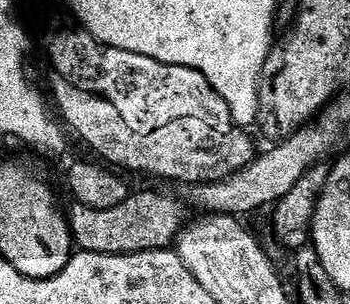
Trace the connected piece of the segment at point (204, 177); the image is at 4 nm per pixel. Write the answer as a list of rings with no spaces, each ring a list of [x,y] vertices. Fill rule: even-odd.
[[[68,81],[56,83],[58,84],[54,91],[58,94],[58,107],[62,110],[61,118],[65,126],[71,132],[74,130],[99,155],[97,158],[111,168],[121,169],[123,172],[139,171],[140,174],[151,175],[154,179],[171,179],[174,183],[180,183],[179,185],[189,185],[220,182],[242,171],[256,158],[254,143],[242,129],[235,129],[227,136],[221,136],[208,129],[203,122],[189,118],[168,125],[155,135],[141,136],[128,126],[108,100],[95,93],[84,95]]]

